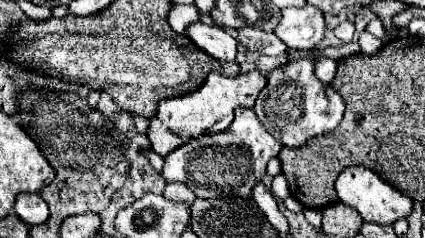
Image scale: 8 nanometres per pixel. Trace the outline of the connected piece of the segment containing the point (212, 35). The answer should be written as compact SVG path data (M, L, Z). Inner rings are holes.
M192 23L186 27L184 35L204 53L208 53L210 57L218 59L218 61L234 61L236 59L236 39L216 27L216 25L208 25L208 23Z

